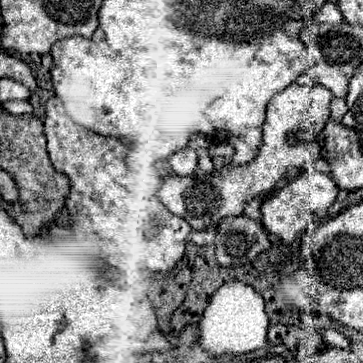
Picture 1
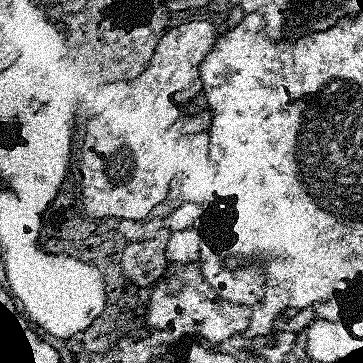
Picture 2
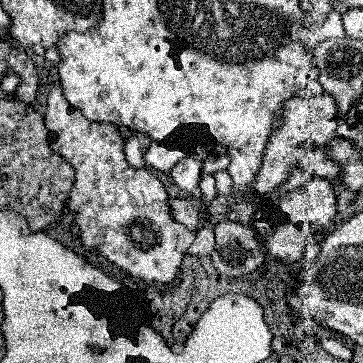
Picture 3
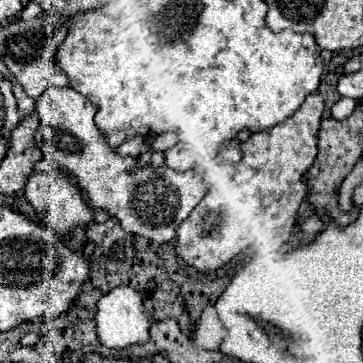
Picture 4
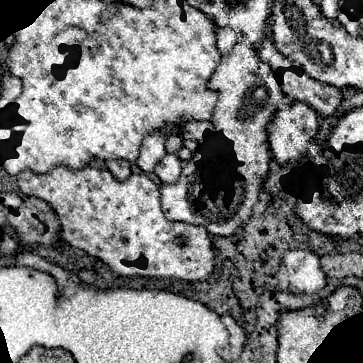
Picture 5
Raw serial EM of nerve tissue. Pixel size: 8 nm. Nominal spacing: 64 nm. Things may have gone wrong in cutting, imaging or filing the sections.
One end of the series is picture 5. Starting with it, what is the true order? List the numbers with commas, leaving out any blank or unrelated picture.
5, 4, 1, 3, 2

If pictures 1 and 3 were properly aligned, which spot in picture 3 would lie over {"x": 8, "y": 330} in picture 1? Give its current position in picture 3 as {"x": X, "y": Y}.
{"x": 9, "y": 320}

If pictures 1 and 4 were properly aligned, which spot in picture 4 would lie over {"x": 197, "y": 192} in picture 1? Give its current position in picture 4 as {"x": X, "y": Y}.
{"x": 161, "y": 195}

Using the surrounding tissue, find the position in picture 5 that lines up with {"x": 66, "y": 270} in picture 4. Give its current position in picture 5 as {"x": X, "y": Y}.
{"x": 325, "y": 204}

